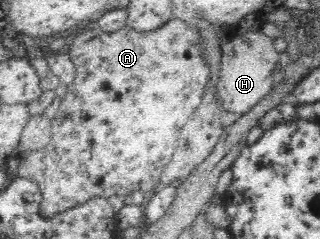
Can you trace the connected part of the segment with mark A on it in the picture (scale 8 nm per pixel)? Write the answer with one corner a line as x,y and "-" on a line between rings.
172,18
162,27
149,32
138,32
128,25
120,28
117,32
105,32
94,26
94,31
87,30
74,37
74,41
67,48
67,54
70,55
78,75
74,79
74,83
68,85
66,95
61,99
58,113
48,122
51,128
51,140
39,150
24,151
28,157
24,155
19,160
19,164
16,164
17,177
30,179
38,184
42,194
42,215
51,218
56,213
62,213
70,207
76,207
76,205
95,197
109,198
117,203
124,197
130,197
130,193
144,193
146,199
149,199
152,194
161,188
158,179
164,167
172,159
172,153
178,145
176,135
179,135
178,131
184,127
188,117
202,103
202,97
204,97
204,91
206,91
206,85
208,85
208,79
210,79
210,67
208,67
206,59
202,57
204,47
202,47
200,33
205,33
202,26
191,26
179,18

